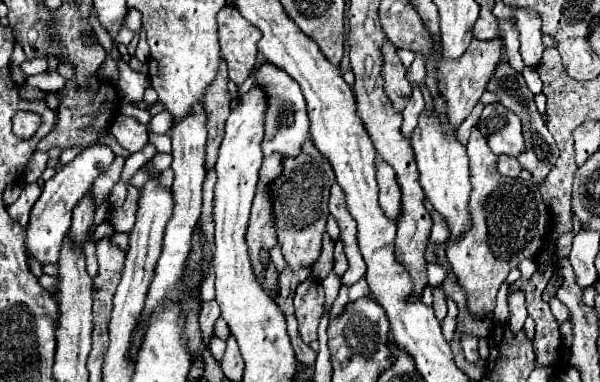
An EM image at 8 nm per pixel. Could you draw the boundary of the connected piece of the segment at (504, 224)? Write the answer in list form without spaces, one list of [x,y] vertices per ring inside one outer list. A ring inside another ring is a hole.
[[[478,127],[472,129],[466,149],[470,157],[472,191],[468,211],[472,217],[472,227],[464,237],[460,237],[460,241],[446,245],[446,259],[452,265],[458,283],[466,291],[468,311],[482,319],[486,313],[494,311],[498,287],[508,277],[510,269],[516,267],[522,257],[538,255],[548,235],[550,217],[534,181],[504,177],[496,171],[498,157],[488,149],[488,141]]]

